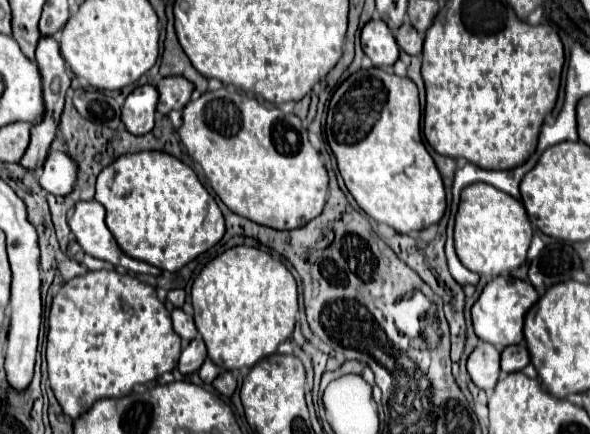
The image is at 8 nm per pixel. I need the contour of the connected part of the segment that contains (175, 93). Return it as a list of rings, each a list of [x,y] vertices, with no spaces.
[[[181,76],[161,78],[155,88],[159,92],[157,112],[161,114],[167,114],[169,110],[181,110],[193,92],[193,84]]]

